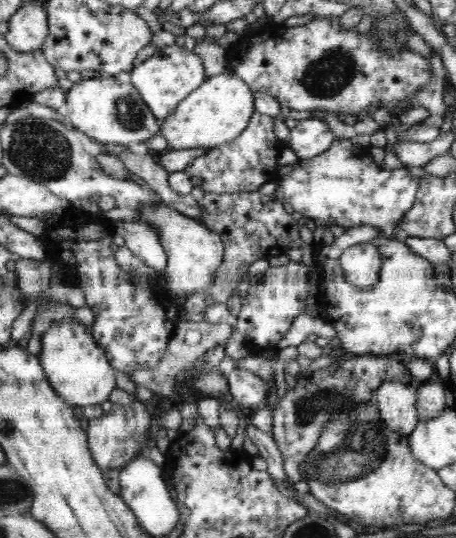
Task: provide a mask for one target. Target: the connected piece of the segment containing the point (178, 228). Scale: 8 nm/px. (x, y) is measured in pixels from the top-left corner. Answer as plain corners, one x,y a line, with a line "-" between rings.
159,200
159,203
139,207
139,221
150,225
157,230
159,242
167,254
166,268
164,269
164,285
172,295
195,294
215,281
215,270
222,263
224,246
219,235
209,229
199,220
192,220
179,211
168,207

